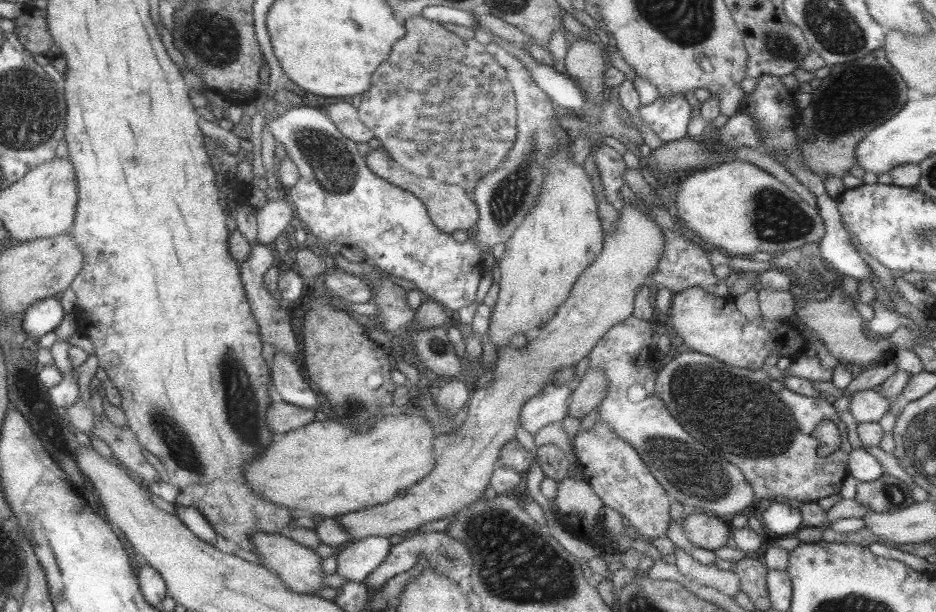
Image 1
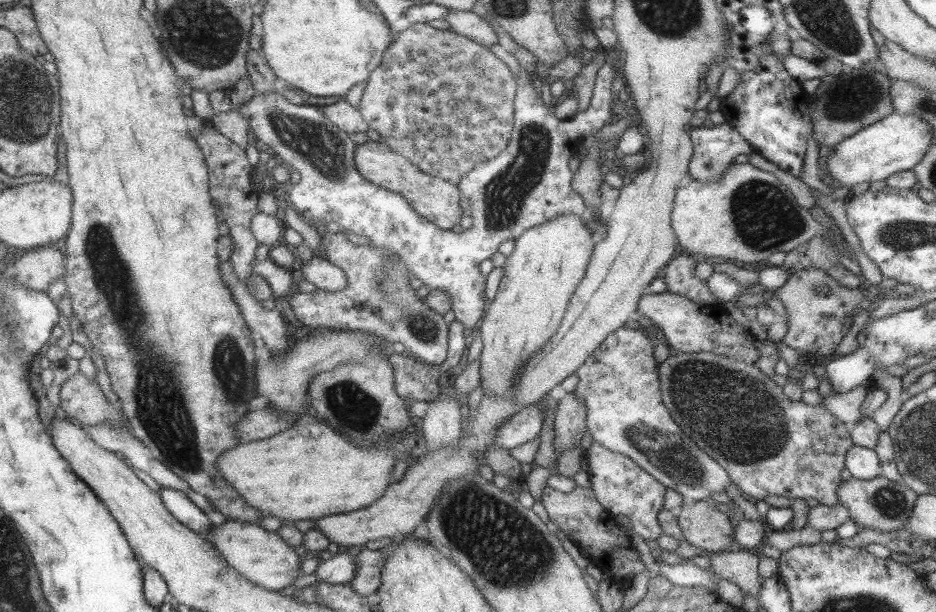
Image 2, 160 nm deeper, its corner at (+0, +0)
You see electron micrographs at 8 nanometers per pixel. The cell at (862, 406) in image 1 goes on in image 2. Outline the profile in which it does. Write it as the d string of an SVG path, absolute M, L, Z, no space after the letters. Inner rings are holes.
M856 386L844 393L824 394L820 405L826 408L826 411L837 420L850 427L862 418L860 416L860 406L868 390L869 388L866 386Z

